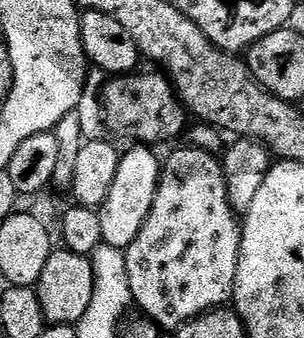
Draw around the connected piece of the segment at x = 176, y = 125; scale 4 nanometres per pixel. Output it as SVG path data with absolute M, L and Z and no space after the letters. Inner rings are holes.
M133 72L112 76L102 89L104 125L116 134L133 134L140 144L168 142L185 133L190 118L184 109L171 81L163 73L140 74Z

